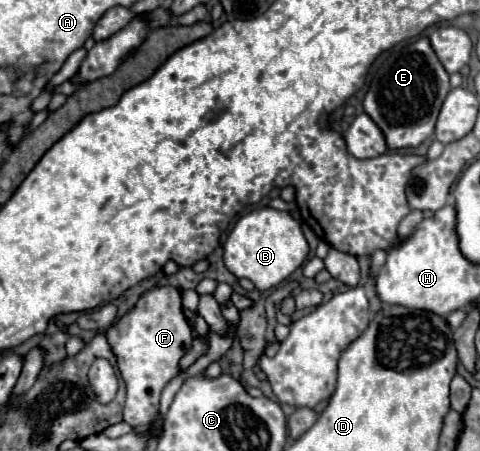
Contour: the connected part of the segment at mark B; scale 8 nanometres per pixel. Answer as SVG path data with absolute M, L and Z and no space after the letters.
M271 207L255 209L245 213L231 229L223 245L225 267L235 277L247 277L259 291L269 291L283 283L295 269L303 265L309 253L307 239L303 237L301 221L293 219L287 211L277 211Z

